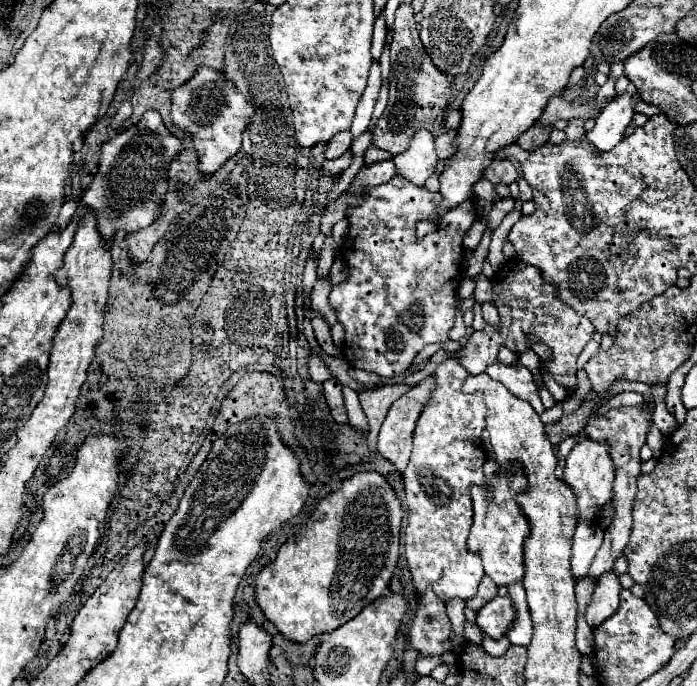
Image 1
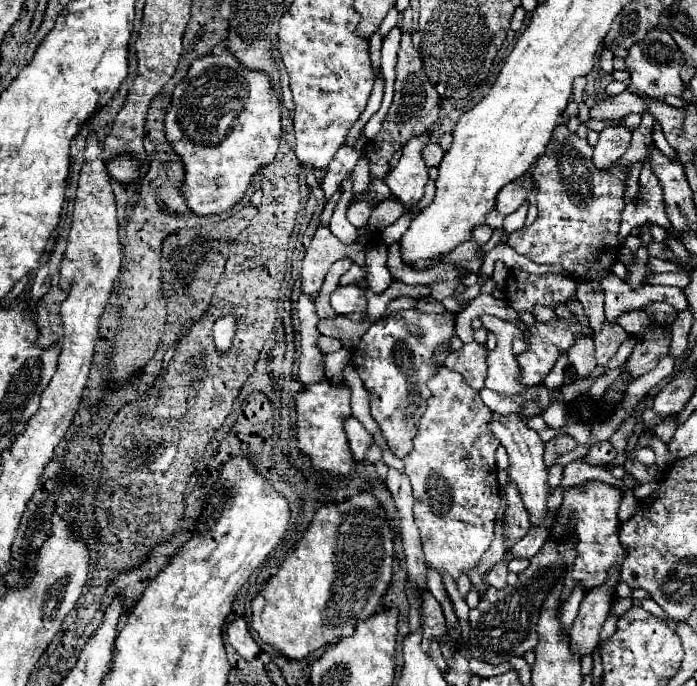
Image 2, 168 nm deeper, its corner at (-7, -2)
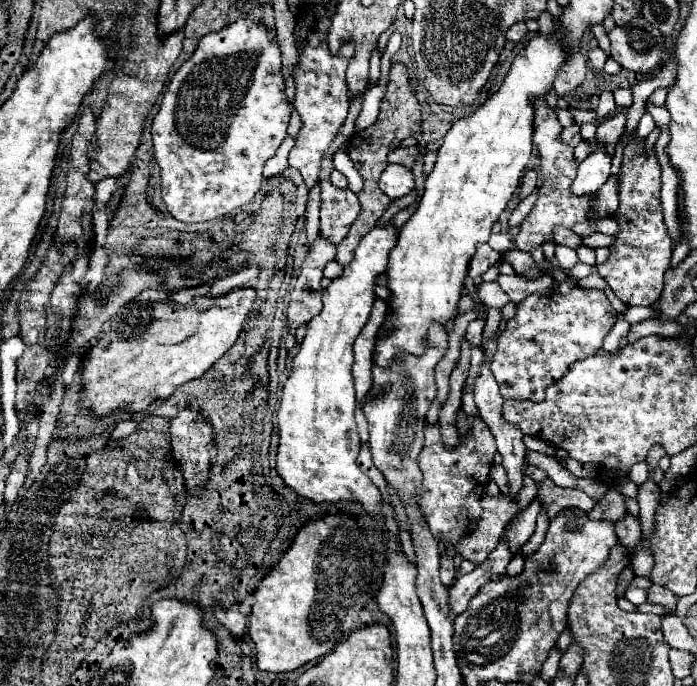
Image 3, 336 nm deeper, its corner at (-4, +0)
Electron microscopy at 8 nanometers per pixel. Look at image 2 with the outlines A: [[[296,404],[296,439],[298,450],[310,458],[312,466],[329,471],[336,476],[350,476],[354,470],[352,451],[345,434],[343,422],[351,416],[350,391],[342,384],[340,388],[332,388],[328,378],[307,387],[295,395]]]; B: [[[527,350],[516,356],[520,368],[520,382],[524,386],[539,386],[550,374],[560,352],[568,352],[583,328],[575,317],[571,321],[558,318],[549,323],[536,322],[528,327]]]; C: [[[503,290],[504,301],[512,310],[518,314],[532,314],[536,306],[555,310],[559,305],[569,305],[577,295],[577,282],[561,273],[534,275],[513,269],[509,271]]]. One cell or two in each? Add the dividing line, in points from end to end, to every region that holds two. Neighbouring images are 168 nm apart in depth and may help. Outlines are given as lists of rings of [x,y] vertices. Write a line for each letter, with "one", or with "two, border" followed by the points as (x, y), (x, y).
A: one
B: one
C: one

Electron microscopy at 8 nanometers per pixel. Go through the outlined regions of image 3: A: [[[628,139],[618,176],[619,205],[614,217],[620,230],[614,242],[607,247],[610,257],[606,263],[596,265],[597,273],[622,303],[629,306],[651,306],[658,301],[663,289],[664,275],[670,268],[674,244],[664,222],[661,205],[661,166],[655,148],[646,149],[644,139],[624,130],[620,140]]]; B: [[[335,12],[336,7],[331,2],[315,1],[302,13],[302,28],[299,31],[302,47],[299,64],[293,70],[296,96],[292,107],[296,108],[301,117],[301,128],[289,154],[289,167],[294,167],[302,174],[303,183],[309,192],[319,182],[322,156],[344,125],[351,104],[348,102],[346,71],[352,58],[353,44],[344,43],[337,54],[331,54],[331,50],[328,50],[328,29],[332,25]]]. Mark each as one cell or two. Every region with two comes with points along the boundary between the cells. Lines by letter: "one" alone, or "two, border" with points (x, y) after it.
A: one
B: one

